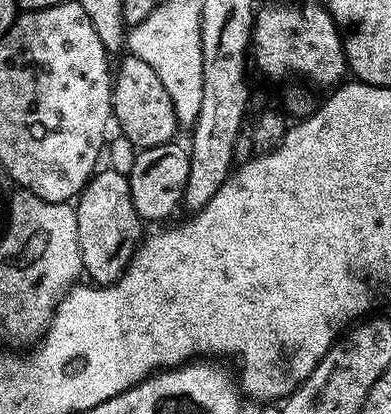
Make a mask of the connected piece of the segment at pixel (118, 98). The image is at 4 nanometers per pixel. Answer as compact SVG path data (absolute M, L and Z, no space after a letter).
M131 54L120 58L120 66L115 67L112 81L112 114L115 123L120 123L119 135L130 138L137 150L169 143L175 137L172 135L178 131L178 125L174 102L170 102L170 94L166 94L162 78L158 78L158 74L154 74L154 66L150 66L150 62L142 62L142 58Z

